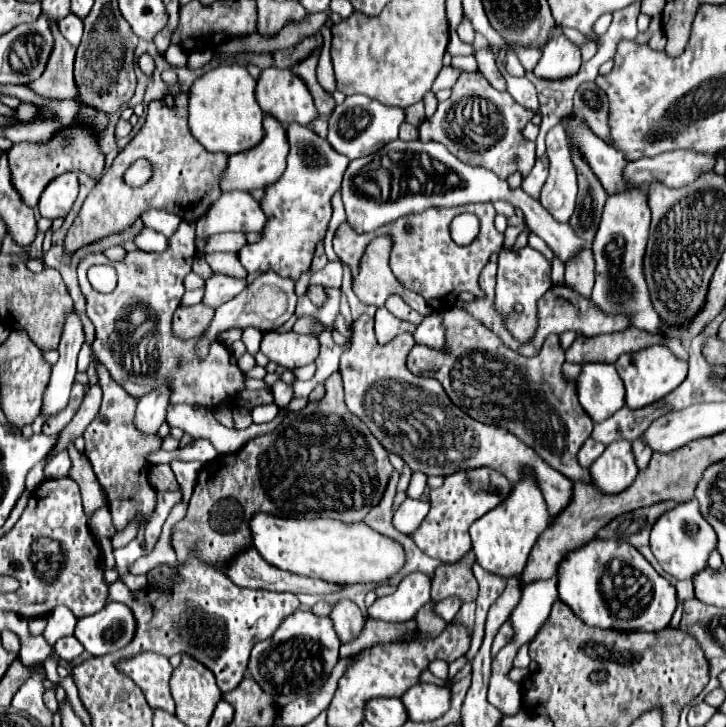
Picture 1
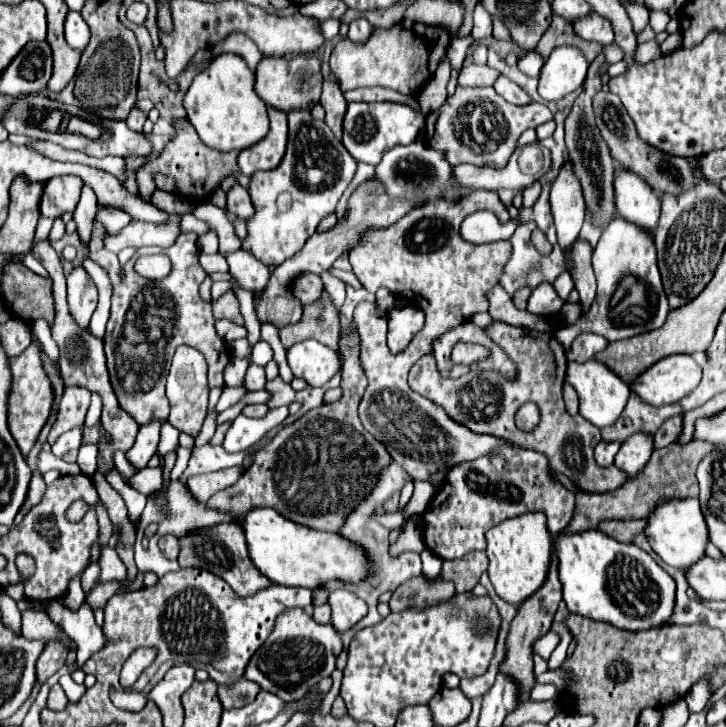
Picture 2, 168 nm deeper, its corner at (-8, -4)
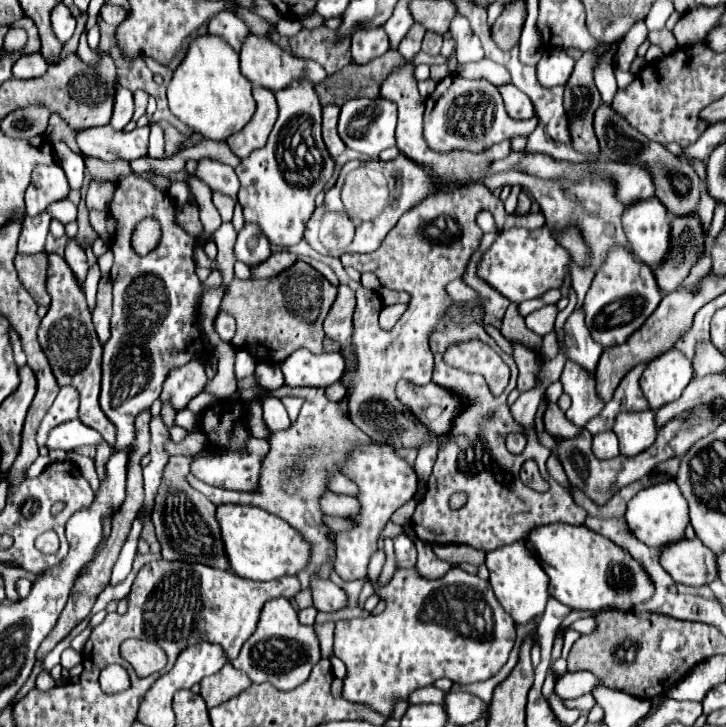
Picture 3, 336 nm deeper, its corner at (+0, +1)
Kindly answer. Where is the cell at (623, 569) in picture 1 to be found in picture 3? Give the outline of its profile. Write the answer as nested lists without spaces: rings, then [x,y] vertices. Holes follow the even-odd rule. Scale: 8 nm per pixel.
[[[548,524],[530,532],[526,542],[536,552],[544,572],[550,576],[550,596],[572,610],[598,612],[602,608],[612,608],[618,612],[630,612],[634,606],[644,604],[654,596],[654,582],[644,566],[632,558],[626,548],[586,526]]]

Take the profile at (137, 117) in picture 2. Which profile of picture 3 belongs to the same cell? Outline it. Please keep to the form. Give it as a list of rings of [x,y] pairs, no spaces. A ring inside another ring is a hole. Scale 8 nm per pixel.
[[[144,90],[134,92],[134,116],[132,116],[132,122],[136,122],[146,112],[146,104],[148,104],[148,94]]]

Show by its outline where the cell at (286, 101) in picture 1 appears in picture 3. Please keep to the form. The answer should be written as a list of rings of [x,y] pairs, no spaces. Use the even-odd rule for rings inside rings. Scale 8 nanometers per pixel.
[[[248,36],[246,38],[246,42],[240,50],[240,70],[254,86],[262,86],[262,88],[268,88],[272,92],[284,90],[296,80],[320,82],[326,78],[326,72],[318,62],[314,62],[310,58],[294,56],[288,50],[280,48],[276,42],[272,42],[270,38],[260,38],[260,36]]]

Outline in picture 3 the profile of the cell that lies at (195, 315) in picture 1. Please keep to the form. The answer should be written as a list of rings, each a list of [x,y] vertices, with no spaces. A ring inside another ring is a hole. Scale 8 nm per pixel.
[[[296,262],[276,280],[238,280],[234,278],[222,296],[220,310],[234,316],[234,344],[246,348],[256,362],[280,364],[296,348],[308,348],[320,354],[324,350],[322,322],[336,300],[338,290],[306,262]]]

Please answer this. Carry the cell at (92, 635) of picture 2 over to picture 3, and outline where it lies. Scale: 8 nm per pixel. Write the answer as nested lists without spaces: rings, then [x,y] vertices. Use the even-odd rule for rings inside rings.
[[[66,648],[64,652],[62,652],[62,668],[66,668],[66,670],[70,670],[72,666],[76,666],[76,664],[80,664],[80,654],[76,652],[76,650],[72,650],[72,648]]]

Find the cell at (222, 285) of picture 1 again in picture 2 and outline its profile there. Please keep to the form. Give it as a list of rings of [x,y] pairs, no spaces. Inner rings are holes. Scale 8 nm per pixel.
[[[240,247],[238,251],[228,253],[226,261],[230,265],[230,275],[242,287],[256,291],[256,289],[262,289],[268,283],[270,269],[262,261],[256,261],[256,257],[252,257],[252,253],[248,253],[248,249]]]

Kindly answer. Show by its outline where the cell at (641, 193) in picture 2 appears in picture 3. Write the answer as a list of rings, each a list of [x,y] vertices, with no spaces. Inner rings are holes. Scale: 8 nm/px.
[[[658,198],[638,200],[626,206],[622,214],[622,228],[628,236],[632,252],[652,268],[668,252],[670,220],[672,216]]]

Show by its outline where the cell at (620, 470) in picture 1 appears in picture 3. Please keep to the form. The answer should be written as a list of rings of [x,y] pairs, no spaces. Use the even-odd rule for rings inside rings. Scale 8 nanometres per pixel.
[[[638,412],[638,414],[620,414],[614,424],[614,434],[620,442],[622,456],[636,456],[650,448],[656,440],[656,424],[654,412]]]

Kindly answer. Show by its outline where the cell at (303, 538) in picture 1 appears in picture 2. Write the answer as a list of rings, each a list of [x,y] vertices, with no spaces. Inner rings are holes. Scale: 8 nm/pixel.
[[[252,509],[242,517],[240,525],[244,537],[248,539],[248,555],[252,555],[252,563],[260,569],[260,573],[264,573],[264,577],[268,577],[270,583],[316,589],[330,579],[356,583],[368,575],[370,563],[364,561],[360,547],[346,541],[338,533],[314,531],[292,523],[274,509]]]

